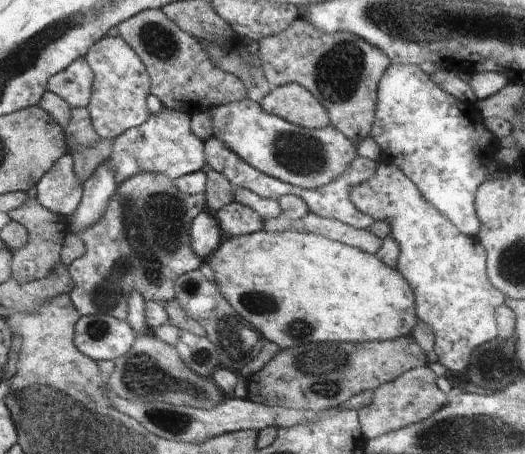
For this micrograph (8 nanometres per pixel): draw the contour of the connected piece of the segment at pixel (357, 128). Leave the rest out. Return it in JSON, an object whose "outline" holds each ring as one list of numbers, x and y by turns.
{"outline":[[301,17,294,19,286,29,258,39,257,44,268,85,275,88,297,83,307,89,328,111,330,124,354,145,370,136,378,84,391,64,378,47,352,32,322,33]]}

